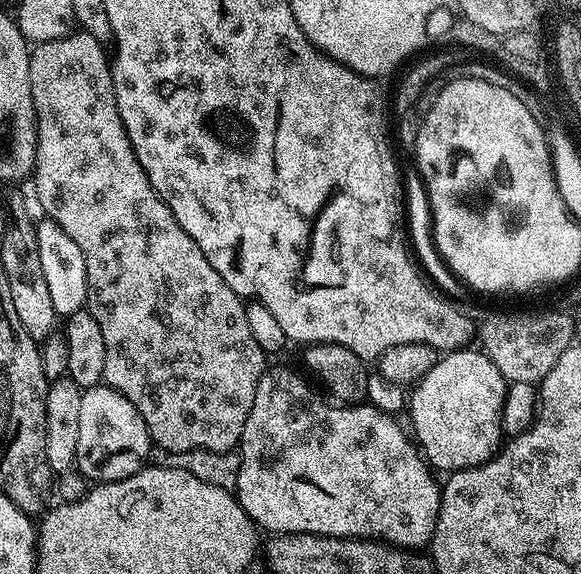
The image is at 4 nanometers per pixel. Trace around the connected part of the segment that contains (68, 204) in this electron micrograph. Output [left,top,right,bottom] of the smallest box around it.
[30,30,266,452]

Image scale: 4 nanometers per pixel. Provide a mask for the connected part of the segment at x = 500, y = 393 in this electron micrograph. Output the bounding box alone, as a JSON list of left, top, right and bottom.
[408,350,508,474]

